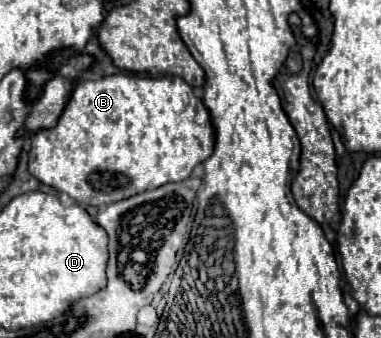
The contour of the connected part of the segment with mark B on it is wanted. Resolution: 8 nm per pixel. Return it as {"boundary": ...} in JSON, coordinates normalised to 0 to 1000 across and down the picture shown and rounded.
{"boundary":[[[294,222],[262,234],[215,234],[152,352],[152,370],[105,388],[84,405],[84,441],[73,470],[79,512],[210,595],[215,607],[283,607],[336,589],[357,571],[425,553],[436,541],[483,536],[504,518],[504,500],[541,476],[562,441],[562,382],[546,322],[509,281],[504,257],[457,222],[436,228],[362,228],[362,222]]]}

